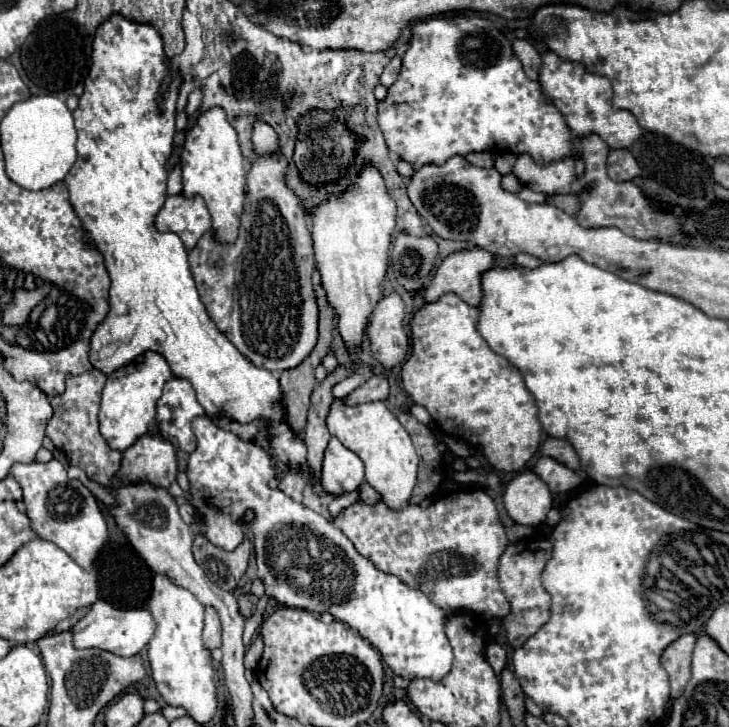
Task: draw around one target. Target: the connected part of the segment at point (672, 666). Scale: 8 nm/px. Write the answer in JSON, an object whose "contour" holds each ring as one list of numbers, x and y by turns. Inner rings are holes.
{"contour":[[681,635,677,641,669,643,661,655,661,665,669,673,671,699,677,699,691,679,691,655,695,647,695,635]]}

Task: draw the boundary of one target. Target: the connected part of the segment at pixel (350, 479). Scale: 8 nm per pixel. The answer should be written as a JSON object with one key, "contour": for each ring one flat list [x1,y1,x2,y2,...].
{"contour":[[331,437,321,471,321,485,331,495,355,491,363,481,363,461,357,453,347,449,337,437]]}

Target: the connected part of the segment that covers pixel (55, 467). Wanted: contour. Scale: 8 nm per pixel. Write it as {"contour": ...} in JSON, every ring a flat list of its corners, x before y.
{"contour":[[57,459,49,463,15,463,11,473,23,489,23,501,33,531,41,539,61,547,83,569,93,569,97,553,107,543,107,523,93,493,81,481,69,479,65,467]]}

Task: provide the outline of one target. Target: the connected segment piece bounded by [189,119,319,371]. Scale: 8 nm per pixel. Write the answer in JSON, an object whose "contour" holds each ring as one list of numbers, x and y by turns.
{"contour":[[257,119,251,127,251,143,253,143,253,151,255,151,257,159,253,161,249,173,247,173,249,191,247,191,247,199,245,199,245,213,241,215,241,225,247,229,247,245,245,245,243,227,241,227,239,239,235,243,219,243,215,239,215,231,209,231,189,251,189,267,193,271,201,301,207,307,209,317,227,335,227,339,251,363,255,363,263,369,269,369,269,371,285,371,285,369,297,367,311,353,311,349,317,343,319,309,317,309,315,291,311,285,311,275,315,271,313,241,311,241,311,235,307,229,305,209,301,207,297,195,285,183,287,161,281,155,277,133,265,121]]}

